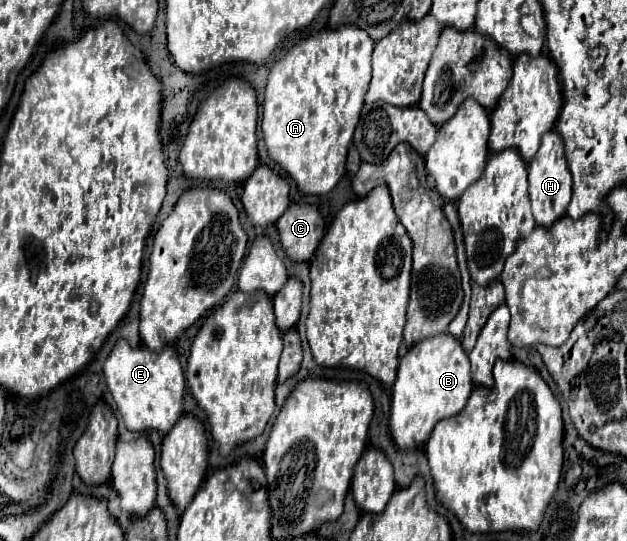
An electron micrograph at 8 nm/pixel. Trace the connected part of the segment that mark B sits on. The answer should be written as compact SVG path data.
M442 333L438 337L430 337L426 341L420 341L418 345L412 345L400 359L398 377L392 387L390 433L394 437L394 443L402 449L424 445L440 419L454 417L464 409L472 389L474 381L470 375L468 353L462 349L456 337Z

